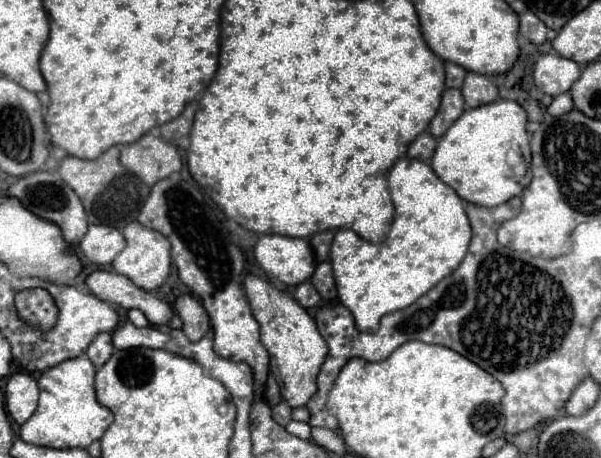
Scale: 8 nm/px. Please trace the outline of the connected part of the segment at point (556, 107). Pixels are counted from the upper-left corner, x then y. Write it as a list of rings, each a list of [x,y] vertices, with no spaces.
[[[569,93],[557,95],[557,97],[553,99],[553,103],[547,107],[547,111],[549,111],[551,115],[555,115],[555,117],[573,111],[573,99],[571,99],[571,95],[569,95]]]

